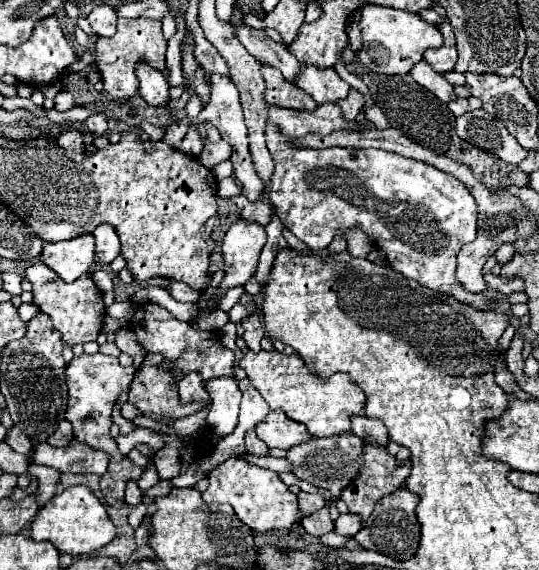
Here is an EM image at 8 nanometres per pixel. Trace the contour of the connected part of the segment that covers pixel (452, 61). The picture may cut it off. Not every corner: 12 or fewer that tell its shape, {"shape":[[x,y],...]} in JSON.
{"shape":[[442,23],[444,45],[426,49],[424,61],[438,73],[454,71],[458,57],[450,23]]}

